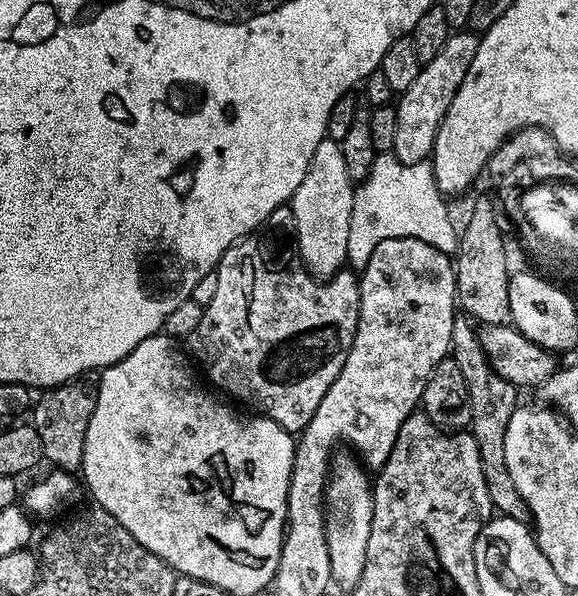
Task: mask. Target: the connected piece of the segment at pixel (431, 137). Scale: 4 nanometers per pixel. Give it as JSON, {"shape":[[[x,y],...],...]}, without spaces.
{"shape":[[[467,28],[449,33],[442,52],[438,52],[434,60],[423,63],[414,84],[410,84],[410,88],[399,95],[400,102],[398,98],[395,103],[398,129],[395,131],[391,153],[402,164],[418,164],[431,155],[440,121],[446,116],[462,80],[466,80],[470,60],[474,60],[474,52],[478,52],[479,43],[480,34]]]}

